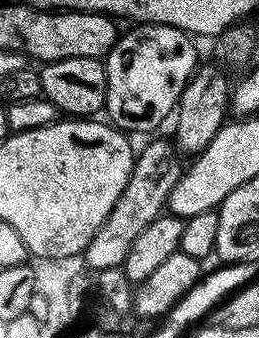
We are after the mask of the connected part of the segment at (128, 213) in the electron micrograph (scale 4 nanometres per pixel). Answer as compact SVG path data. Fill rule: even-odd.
M153 140L145 149L136 153L133 172L121 196L117 196L117 204L113 204L109 216L105 216L101 228L97 228L93 240L89 240L83 250L81 261L88 266L88 271L98 272L122 267L133 240L137 240L137 235L164 213L171 187L177 184L185 171L184 163L179 161L180 155L170 141Z

